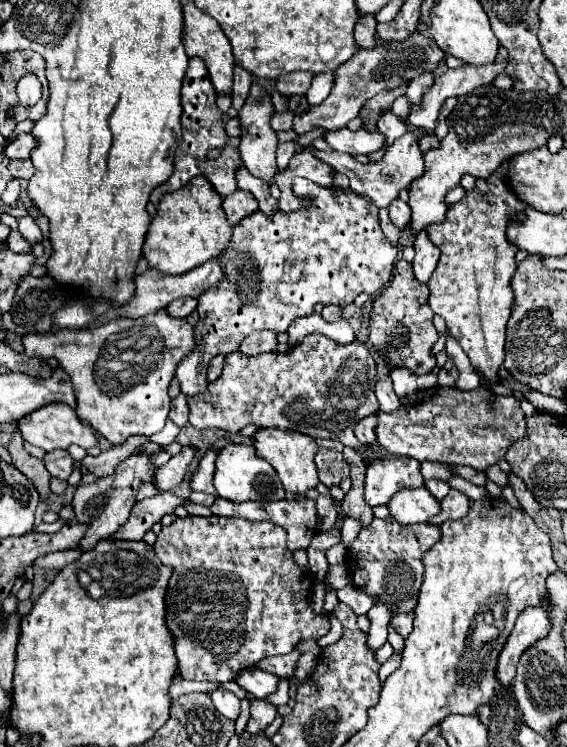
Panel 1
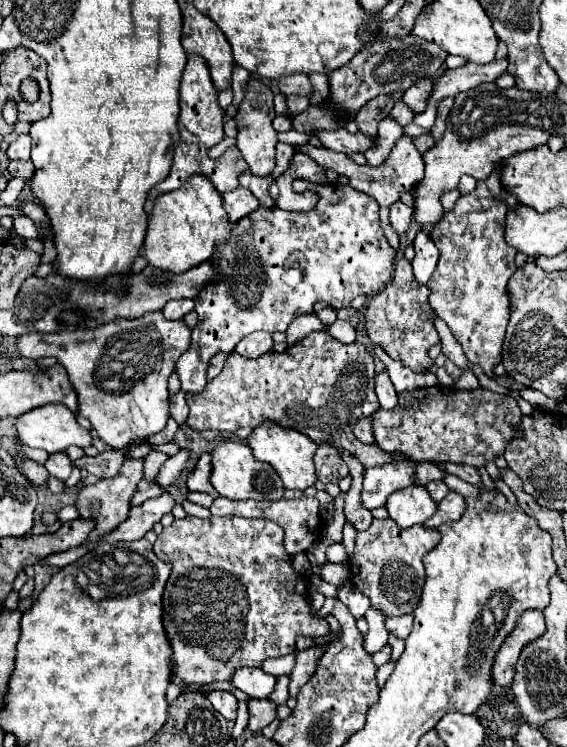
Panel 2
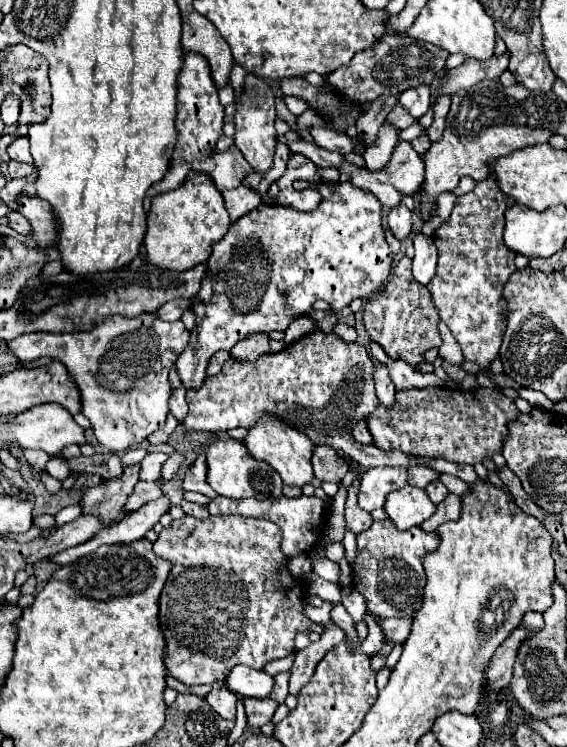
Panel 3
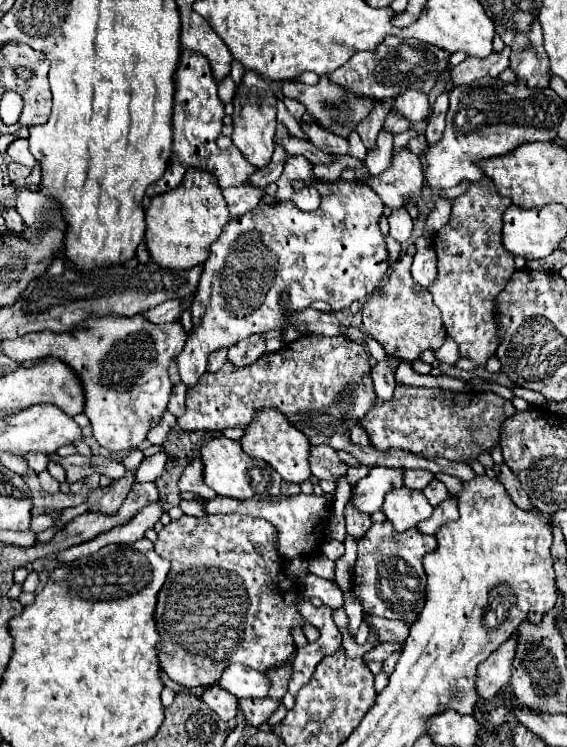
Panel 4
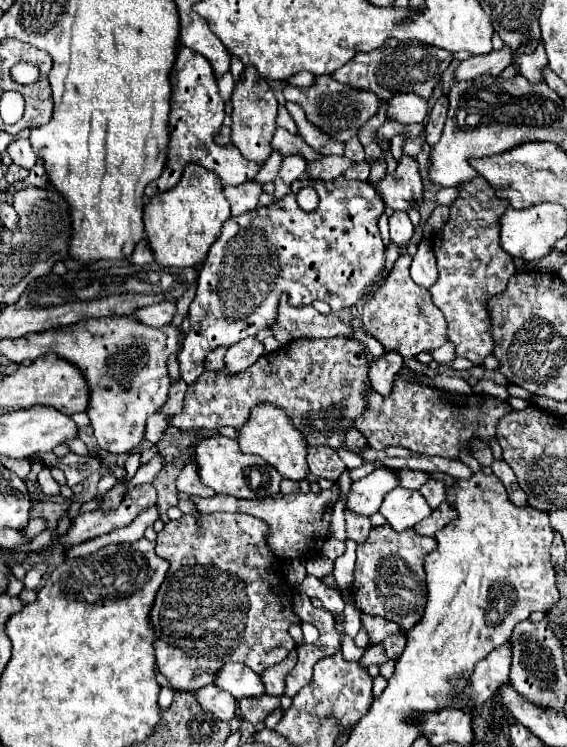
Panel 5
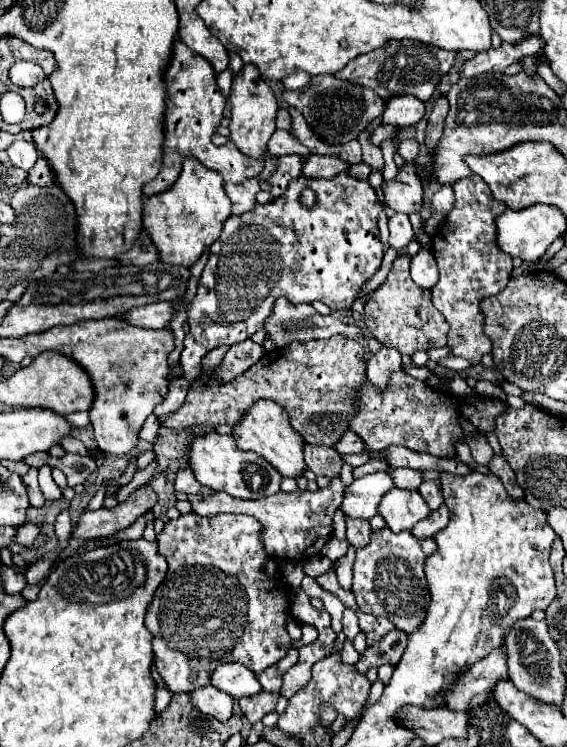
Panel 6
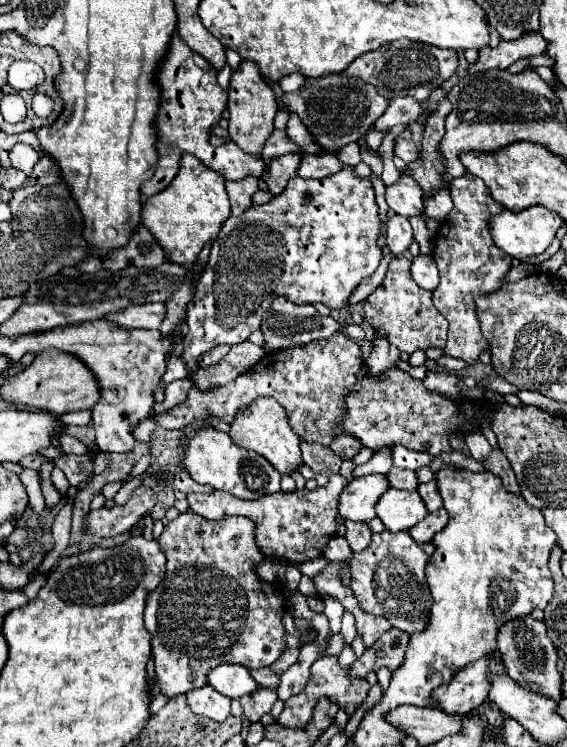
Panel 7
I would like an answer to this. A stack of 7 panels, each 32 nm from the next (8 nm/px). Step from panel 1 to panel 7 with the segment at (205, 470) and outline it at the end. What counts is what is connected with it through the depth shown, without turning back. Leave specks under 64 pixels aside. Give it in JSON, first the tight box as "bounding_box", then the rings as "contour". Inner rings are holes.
{"bounding_box":[174,470,212,494],"contour":[[[182,470],[182,472],[178,472],[176,478],[174,478],[174,490],[180,490],[180,492],[190,494],[190,492],[210,492],[212,488],[194,482],[194,480],[190,478],[190,474],[188,474],[186,470]]]}

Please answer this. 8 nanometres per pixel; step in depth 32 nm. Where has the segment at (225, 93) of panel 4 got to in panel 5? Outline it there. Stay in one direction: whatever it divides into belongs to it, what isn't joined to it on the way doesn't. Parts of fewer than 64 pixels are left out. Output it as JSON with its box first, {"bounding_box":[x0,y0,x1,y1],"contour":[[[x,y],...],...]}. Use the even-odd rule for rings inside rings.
{"bounding_box":[218,72,234,100],"contour":[[[226,72],[226,74],[222,74],[222,76],[218,78],[218,90],[220,90],[220,96],[222,96],[224,100],[230,100],[232,90],[234,90],[234,78],[232,78],[230,72]]]}

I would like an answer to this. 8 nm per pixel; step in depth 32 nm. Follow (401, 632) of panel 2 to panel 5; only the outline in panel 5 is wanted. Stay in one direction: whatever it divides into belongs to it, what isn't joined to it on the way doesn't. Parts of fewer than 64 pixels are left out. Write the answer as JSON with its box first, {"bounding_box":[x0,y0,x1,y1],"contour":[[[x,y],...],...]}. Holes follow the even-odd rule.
{"bounding_box":[360,614,404,644],"contour":[[[360,614],[360,622],[362,622],[362,626],[368,632],[370,644],[378,644],[378,642],[386,640],[394,632],[404,632],[396,622],[388,622],[386,618],[376,618],[376,616],[368,616],[368,614]]]}

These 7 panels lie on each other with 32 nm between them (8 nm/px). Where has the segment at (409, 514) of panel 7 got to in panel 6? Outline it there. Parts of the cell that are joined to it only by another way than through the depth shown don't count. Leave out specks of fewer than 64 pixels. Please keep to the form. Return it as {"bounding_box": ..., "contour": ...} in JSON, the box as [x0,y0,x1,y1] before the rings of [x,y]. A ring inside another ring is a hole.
{"bounding_box":[378,488,430,532],"contour":[[[392,488],[380,500],[378,514],[384,518],[386,526],[392,532],[402,532],[410,530],[416,522],[424,520],[430,514],[430,508],[416,490]]]}

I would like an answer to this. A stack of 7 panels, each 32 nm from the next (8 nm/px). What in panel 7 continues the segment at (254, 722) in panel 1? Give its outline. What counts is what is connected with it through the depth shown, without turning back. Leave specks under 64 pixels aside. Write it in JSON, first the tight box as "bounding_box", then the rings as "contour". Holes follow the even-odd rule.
{"bounding_box":[240,686,278,722],"contour":[[[258,686],[256,694],[242,696],[242,698],[240,698],[240,704],[242,704],[244,716],[246,716],[250,722],[258,722],[264,714],[268,714],[268,712],[272,710],[272,706],[274,706],[276,700],[278,700],[278,696],[276,696],[276,690],[274,690],[274,688]]]}

